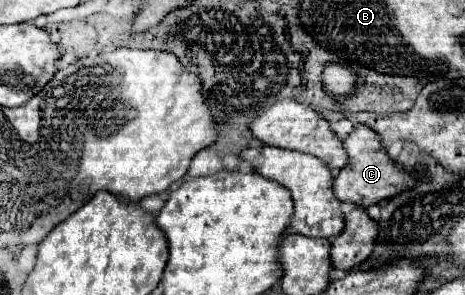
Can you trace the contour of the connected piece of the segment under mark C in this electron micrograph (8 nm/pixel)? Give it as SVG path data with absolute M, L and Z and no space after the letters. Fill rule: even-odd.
M368 125L356 127L356 131L344 139L344 149L350 155L350 163L334 179L334 195L340 201L352 201L360 207L370 207L374 203L400 195L402 191L410 191L418 183L412 173L404 171L396 161L388 157L384 145L378 139L378 133Z

